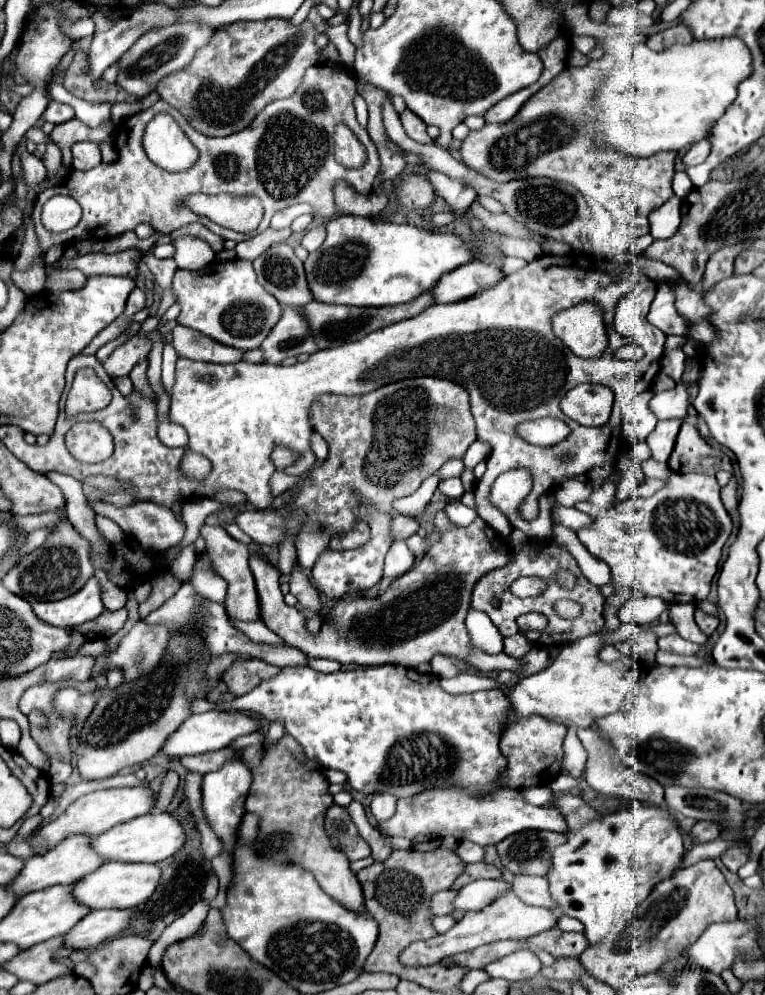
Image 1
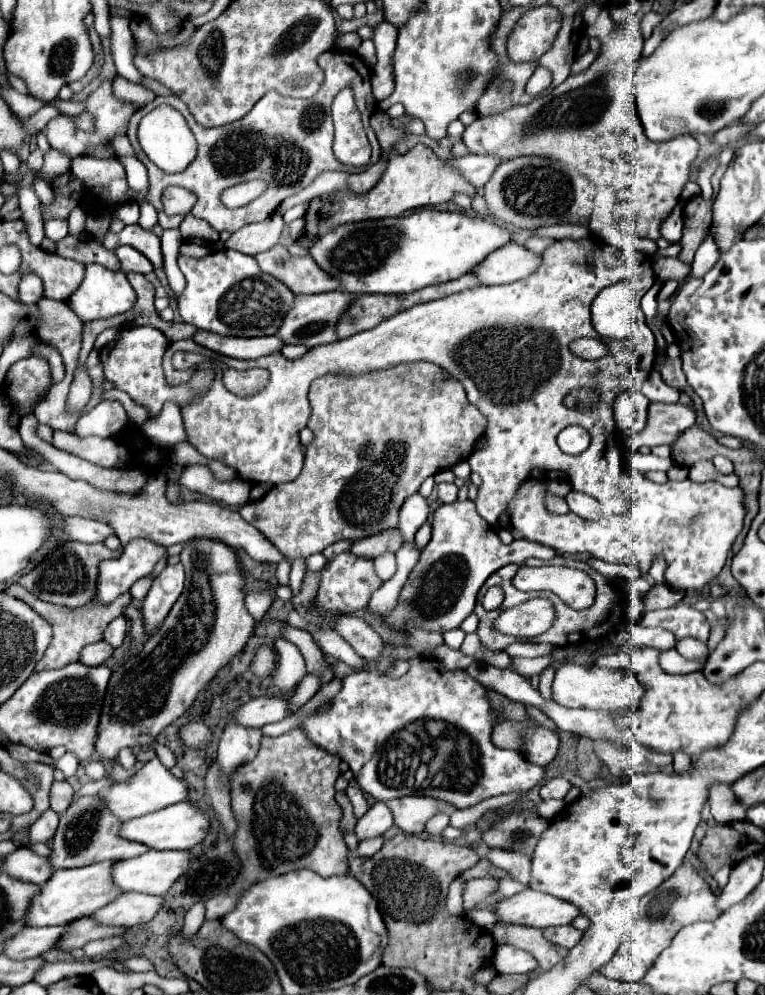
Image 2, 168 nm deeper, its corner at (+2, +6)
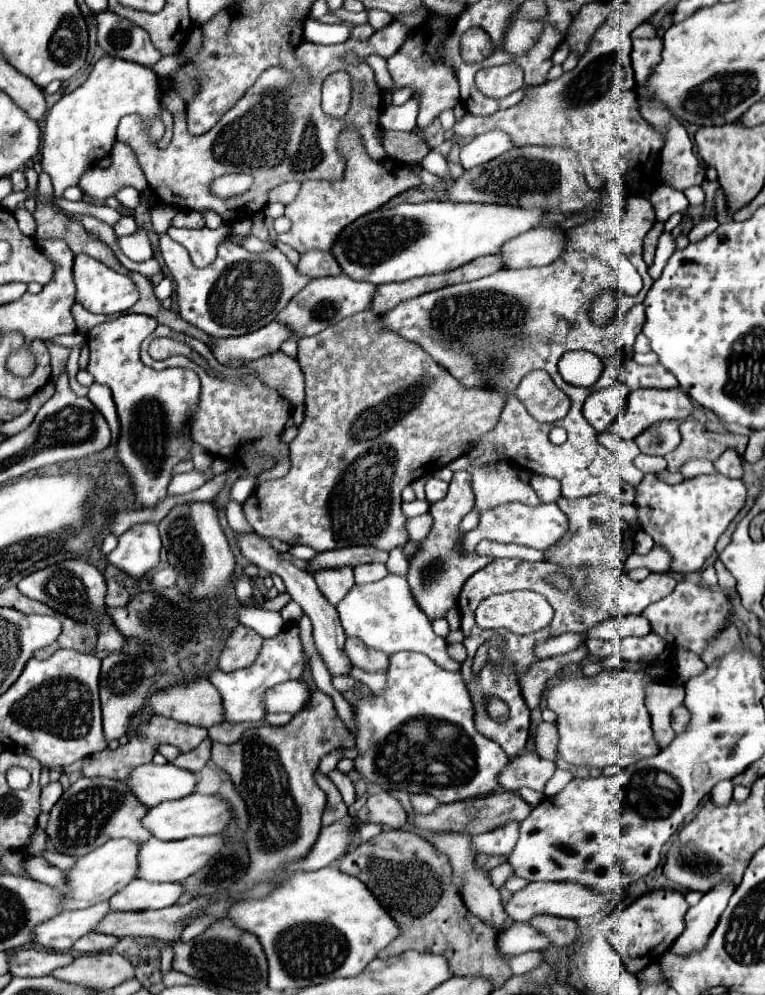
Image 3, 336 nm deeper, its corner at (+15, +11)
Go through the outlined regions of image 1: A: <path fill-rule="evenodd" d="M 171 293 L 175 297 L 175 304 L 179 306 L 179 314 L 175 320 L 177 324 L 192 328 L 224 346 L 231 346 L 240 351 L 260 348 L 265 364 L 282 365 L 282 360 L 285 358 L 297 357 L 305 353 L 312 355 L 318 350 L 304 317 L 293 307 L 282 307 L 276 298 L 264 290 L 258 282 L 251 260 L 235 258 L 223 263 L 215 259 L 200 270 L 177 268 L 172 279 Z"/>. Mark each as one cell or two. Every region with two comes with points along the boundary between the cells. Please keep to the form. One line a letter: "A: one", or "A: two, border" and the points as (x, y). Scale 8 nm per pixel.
A: two, border (283, 307), (277, 321), (259, 344), (259, 347)

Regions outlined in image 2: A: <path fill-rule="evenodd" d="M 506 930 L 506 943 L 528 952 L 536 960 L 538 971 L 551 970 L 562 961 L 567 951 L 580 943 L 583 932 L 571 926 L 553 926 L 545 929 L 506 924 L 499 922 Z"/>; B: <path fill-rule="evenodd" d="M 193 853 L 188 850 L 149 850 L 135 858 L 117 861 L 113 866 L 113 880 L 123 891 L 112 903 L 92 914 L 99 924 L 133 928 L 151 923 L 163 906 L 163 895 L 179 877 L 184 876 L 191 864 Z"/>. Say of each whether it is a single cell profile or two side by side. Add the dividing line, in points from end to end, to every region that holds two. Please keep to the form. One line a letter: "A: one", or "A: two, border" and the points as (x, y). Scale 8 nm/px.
A: two, border (543, 929), (542, 934), (550, 942), (561, 945), (567, 950)
B: two, border (123, 892), (140, 891), (162, 895)

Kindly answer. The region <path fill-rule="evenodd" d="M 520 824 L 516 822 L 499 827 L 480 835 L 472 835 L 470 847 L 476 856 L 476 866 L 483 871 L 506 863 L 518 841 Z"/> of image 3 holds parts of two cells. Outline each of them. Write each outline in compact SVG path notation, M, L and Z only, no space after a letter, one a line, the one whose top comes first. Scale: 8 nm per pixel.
M516 822L480 835L472 835L470 847L474 856L501 856L509 858L518 841L520 824Z
M481 854L476 856L477 868L486 872L491 871L494 867L502 865L502 863L506 863L506 858L502 858L501 856L485 856Z

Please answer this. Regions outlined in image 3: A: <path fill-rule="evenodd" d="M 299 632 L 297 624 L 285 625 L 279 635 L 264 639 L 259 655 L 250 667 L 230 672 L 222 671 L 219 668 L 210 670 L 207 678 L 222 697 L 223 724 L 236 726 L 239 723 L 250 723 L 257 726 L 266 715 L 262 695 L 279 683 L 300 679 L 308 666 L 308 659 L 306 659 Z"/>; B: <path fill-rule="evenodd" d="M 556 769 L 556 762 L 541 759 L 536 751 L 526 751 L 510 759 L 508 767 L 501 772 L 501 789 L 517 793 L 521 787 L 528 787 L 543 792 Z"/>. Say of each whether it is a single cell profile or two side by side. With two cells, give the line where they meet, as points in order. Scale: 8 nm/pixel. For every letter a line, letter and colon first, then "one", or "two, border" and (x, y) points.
A: one
B: one

